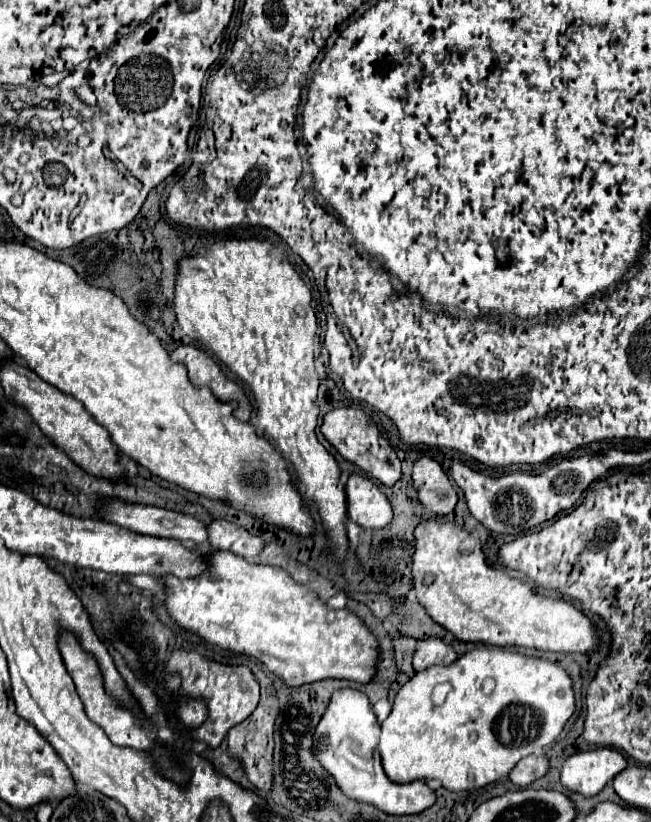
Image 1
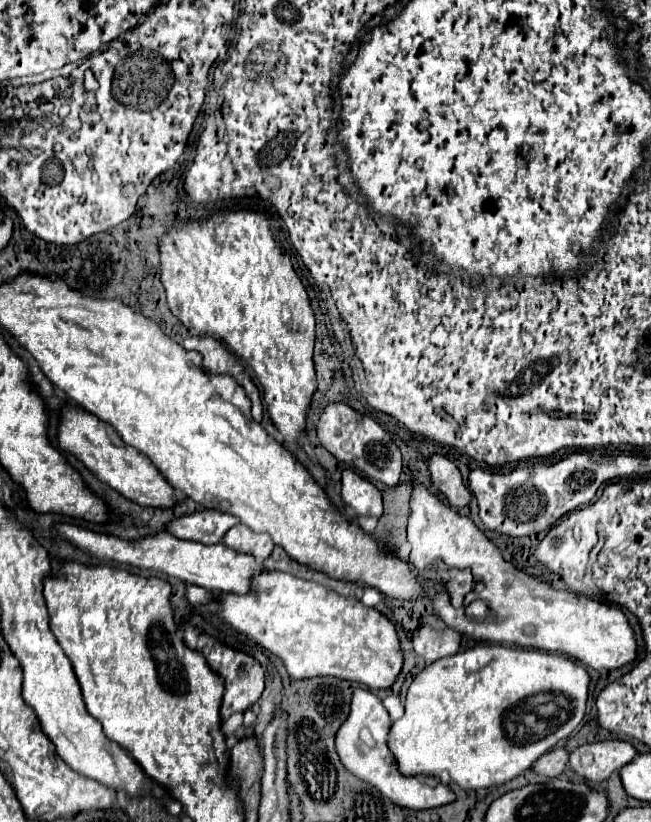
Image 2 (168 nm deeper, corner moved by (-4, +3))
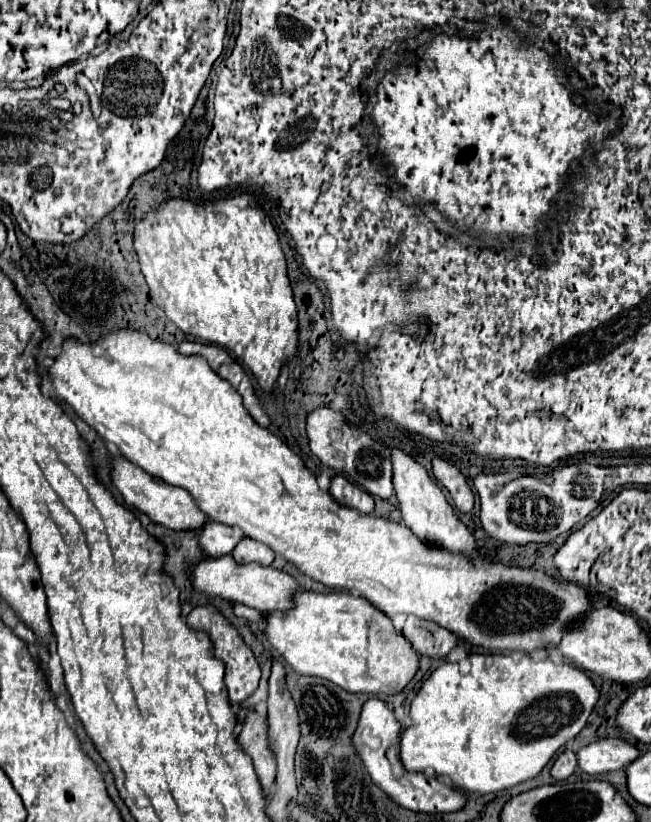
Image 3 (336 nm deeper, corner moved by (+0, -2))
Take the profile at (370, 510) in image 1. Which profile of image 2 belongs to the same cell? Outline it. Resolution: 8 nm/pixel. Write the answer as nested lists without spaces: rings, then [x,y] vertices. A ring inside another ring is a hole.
[[[351,468],[343,470],[343,480],[341,480],[341,496],[343,502],[355,510],[357,518],[361,516],[375,516],[381,518],[383,514],[383,502],[381,502],[381,492],[365,478],[361,478],[357,472]]]

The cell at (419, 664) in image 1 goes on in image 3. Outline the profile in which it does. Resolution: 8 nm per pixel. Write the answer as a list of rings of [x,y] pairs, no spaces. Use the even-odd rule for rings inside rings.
[[[413,615],[407,617],[403,635],[409,639],[413,649],[425,657],[447,657],[447,653],[457,645],[457,637],[451,631]]]

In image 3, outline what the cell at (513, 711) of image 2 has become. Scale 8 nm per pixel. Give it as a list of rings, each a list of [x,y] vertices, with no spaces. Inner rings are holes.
[[[479,653],[469,655],[469,663],[471,663],[471,671],[465,673],[465,675],[459,671],[459,663],[443,663],[437,671],[433,671],[433,675],[423,683],[421,691],[417,693],[417,697],[411,703],[411,719],[415,721],[415,725],[405,729],[403,735],[401,735],[401,761],[403,761],[407,771],[433,769],[442,782],[451,785],[451,787],[463,789],[463,791],[471,791],[471,793],[497,793],[497,791],[509,789],[509,787],[513,787],[517,783],[523,783],[527,779],[533,779],[535,775],[539,775],[541,769],[551,761],[551,757],[569,739],[579,735],[579,731],[585,727],[585,723],[587,723],[587,719],[589,719],[597,699],[599,699],[599,691],[595,689],[593,681],[587,677],[587,673],[577,669],[577,667],[573,667],[573,665],[569,665],[569,663],[555,665],[551,659],[535,661],[529,655],[521,657],[519,661],[513,661],[509,655],[479,655]]]

